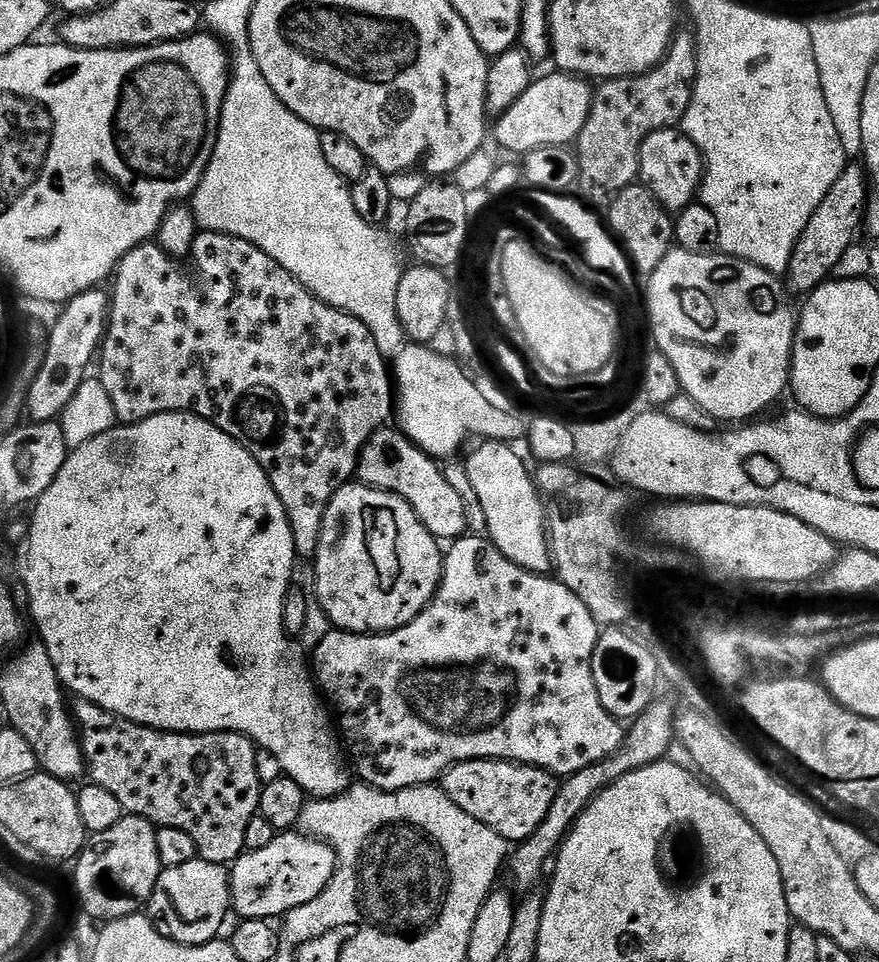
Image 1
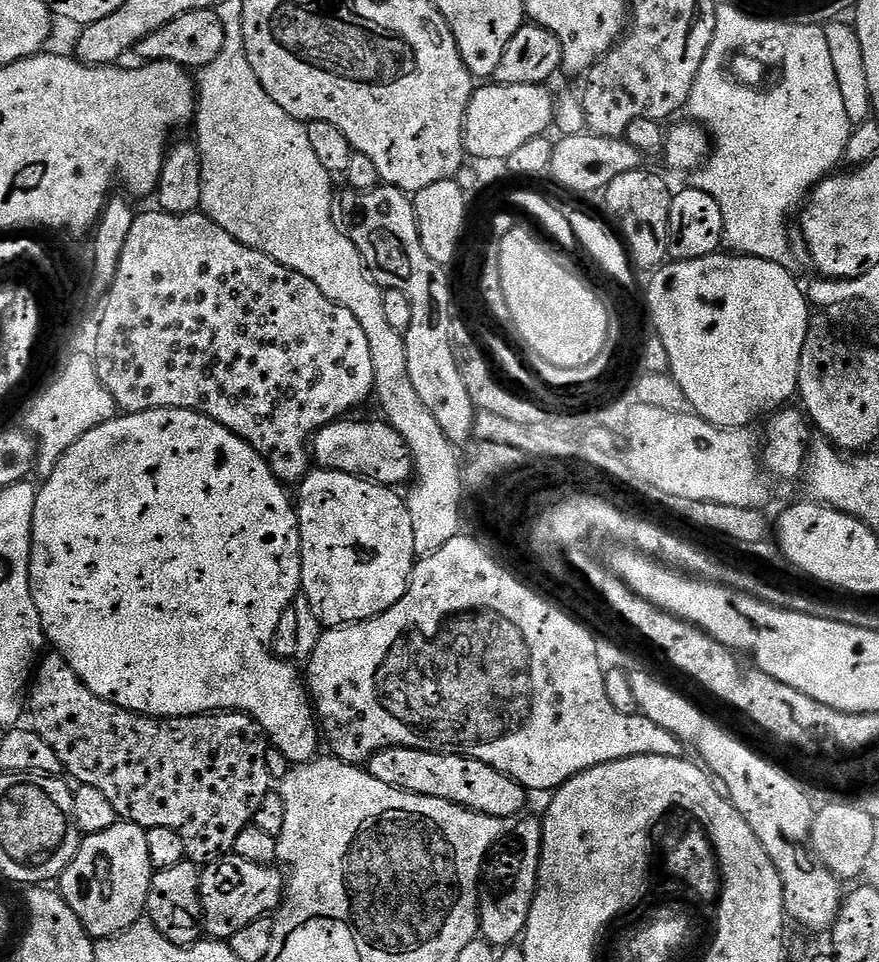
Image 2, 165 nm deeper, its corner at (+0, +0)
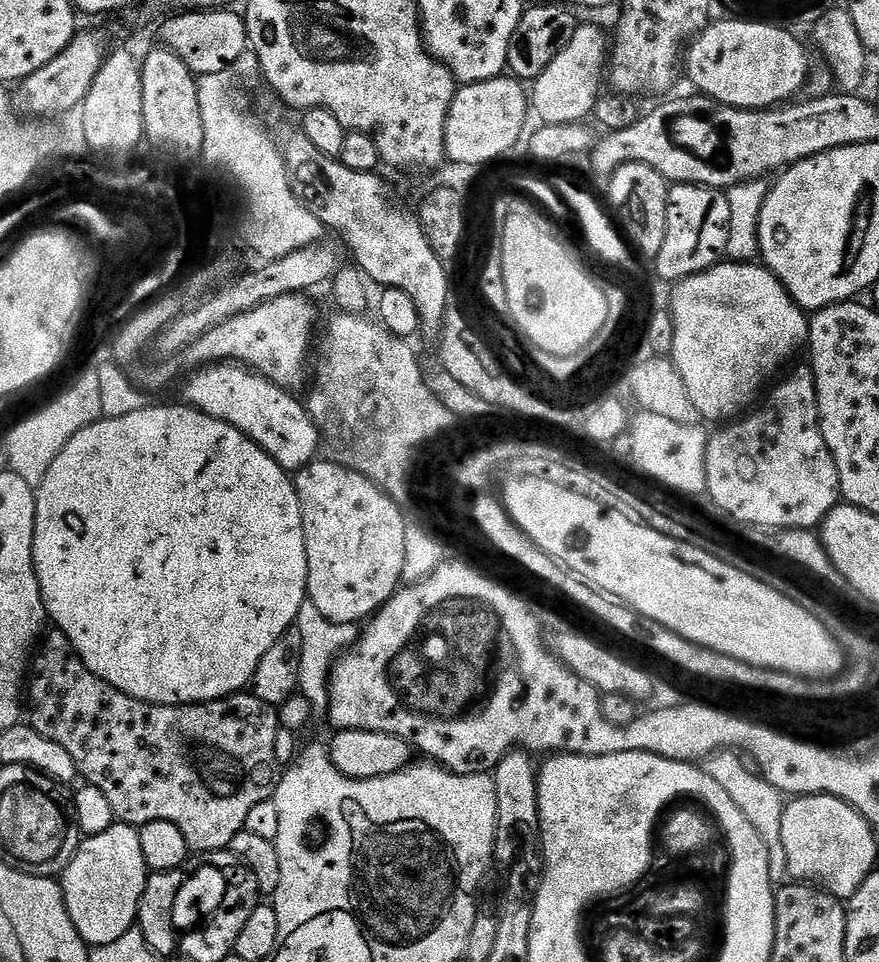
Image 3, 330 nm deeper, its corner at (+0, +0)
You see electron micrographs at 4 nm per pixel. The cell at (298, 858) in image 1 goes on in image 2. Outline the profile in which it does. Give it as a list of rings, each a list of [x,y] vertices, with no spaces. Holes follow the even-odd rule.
[[[234,854],[214,860],[200,874],[200,901],[204,911],[203,931],[213,940],[227,942],[232,939],[234,934],[238,934],[238,930],[242,930],[242,926],[250,926],[250,922],[275,913],[283,901],[285,891],[286,876],[279,867],[258,866],[254,862],[246,862],[246,858],[238,858]]]

